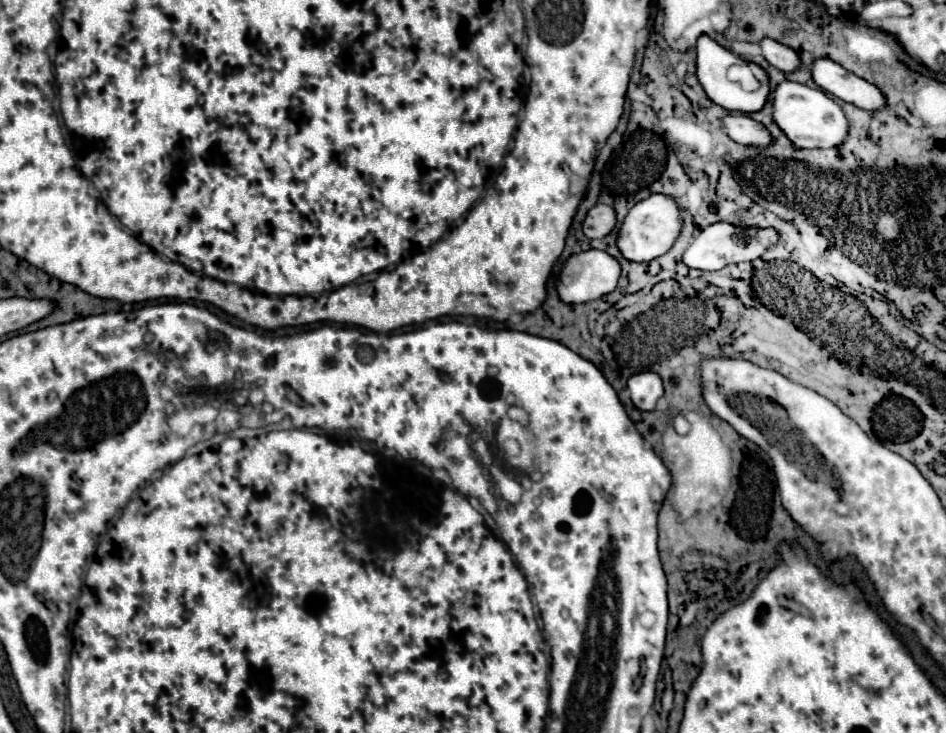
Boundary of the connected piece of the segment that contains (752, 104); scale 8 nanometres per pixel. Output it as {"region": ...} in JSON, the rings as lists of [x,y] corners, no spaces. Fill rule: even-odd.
{"region":[[[701,35],[701,37],[699,37],[699,41],[697,41],[697,79],[699,79],[699,83],[703,85],[707,97],[709,97],[713,103],[717,103],[717,105],[721,105],[723,109],[727,109],[727,111],[753,113],[753,111],[759,111],[759,109],[765,105],[765,101],[767,101],[767,93],[769,93],[767,75],[765,75],[765,71],[761,71],[757,65],[753,65],[753,73],[755,73],[755,77],[759,79],[761,87],[759,87],[757,91],[745,91],[739,83],[733,83],[733,81],[727,79],[727,69],[729,69],[731,65],[741,65],[741,63],[743,63],[743,61],[741,61],[735,53],[731,53],[731,51],[725,49],[725,47],[721,47],[721,45],[715,43],[711,37],[707,37],[707,35]]]}

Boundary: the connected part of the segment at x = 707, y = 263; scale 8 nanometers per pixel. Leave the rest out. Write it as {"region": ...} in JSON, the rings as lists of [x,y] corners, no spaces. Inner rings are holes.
{"region":[[[713,223],[707,229],[703,229],[693,243],[685,249],[683,253],[683,263],[691,269],[701,269],[701,271],[717,271],[723,269],[729,263],[741,263],[741,261],[751,261],[761,257],[761,253],[771,247],[777,241],[779,233],[775,229],[747,229],[743,235],[741,227],[735,227],[731,223]]]}

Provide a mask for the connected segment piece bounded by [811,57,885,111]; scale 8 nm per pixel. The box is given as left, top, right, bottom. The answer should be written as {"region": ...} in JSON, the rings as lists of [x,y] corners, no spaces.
{"region":[[[815,59],[811,65],[811,79],[827,93],[853,103],[861,109],[881,109],[885,105],[885,97],[883,93],[867,83],[865,79],[849,73],[847,69],[843,69],[839,63],[831,61],[831,59]]]}

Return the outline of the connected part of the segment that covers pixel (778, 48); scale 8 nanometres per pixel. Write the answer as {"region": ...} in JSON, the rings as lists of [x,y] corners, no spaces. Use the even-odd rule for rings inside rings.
{"region":[[[767,37],[759,41],[759,47],[761,47],[761,55],[773,67],[777,67],[781,71],[795,71],[797,69],[799,57],[797,57],[797,53],[791,47],[783,45],[783,43],[777,43],[773,39],[767,39]]]}

